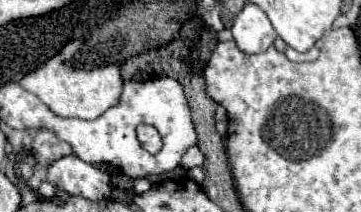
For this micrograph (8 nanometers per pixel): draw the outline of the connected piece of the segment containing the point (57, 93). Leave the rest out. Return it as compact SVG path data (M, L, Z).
M82 39L71 40L52 59L48 59L42 67L28 73L20 79L20 85L40 97L56 115L60 117L78 117L78 119L96 119L108 107L118 103L118 95L122 93L122 79L120 79L120 65L106 65L96 67L90 71L74 69L70 64L70 54L75 54L84 42Z

